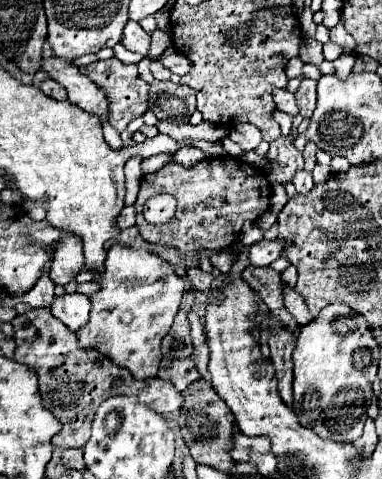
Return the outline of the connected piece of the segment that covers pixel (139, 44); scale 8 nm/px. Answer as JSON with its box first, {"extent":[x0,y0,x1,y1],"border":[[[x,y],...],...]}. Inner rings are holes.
{"extent":[120,21,150,57],"border":[[[128,21],[126,27],[124,27],[124,33],[122,33],[122,41],[120,41],[128,51],[134,51],[142,57],[148,55],[150,51],[150,35],[140,27],[140,23],[136,21]]]}

